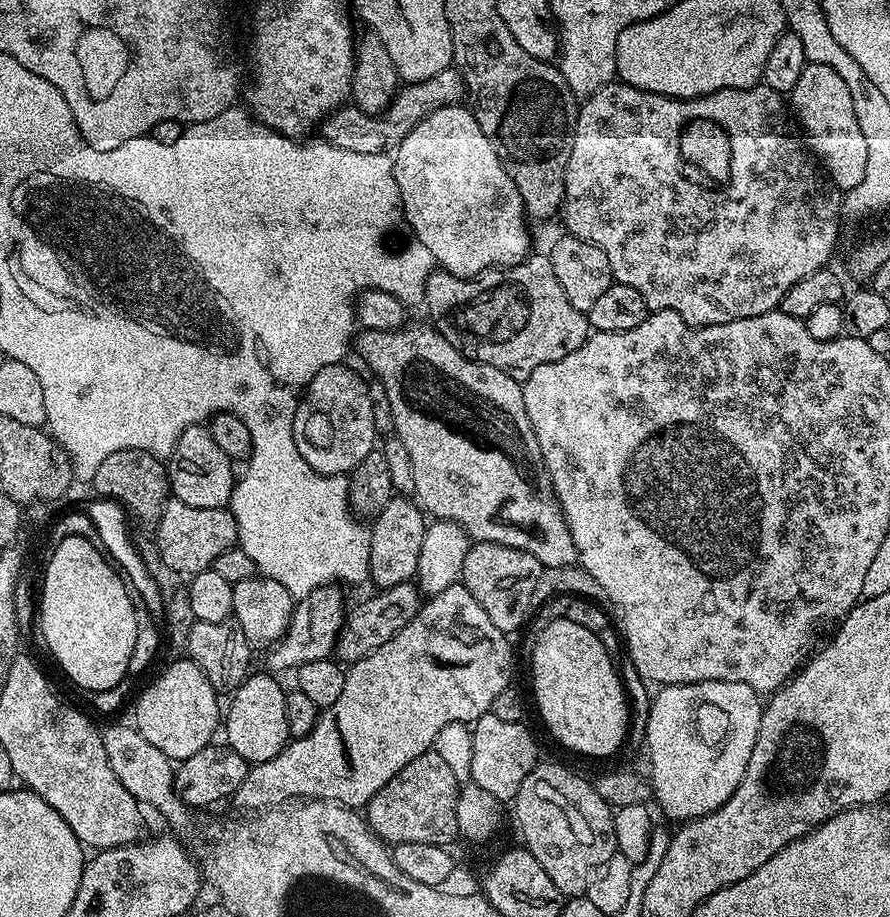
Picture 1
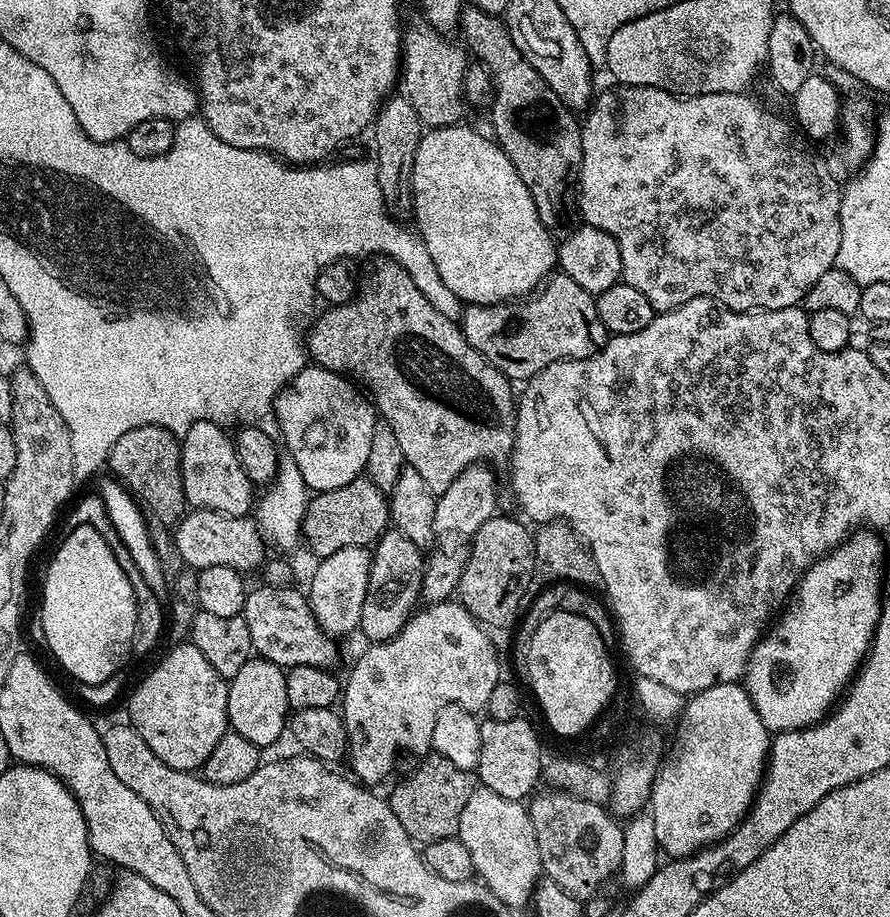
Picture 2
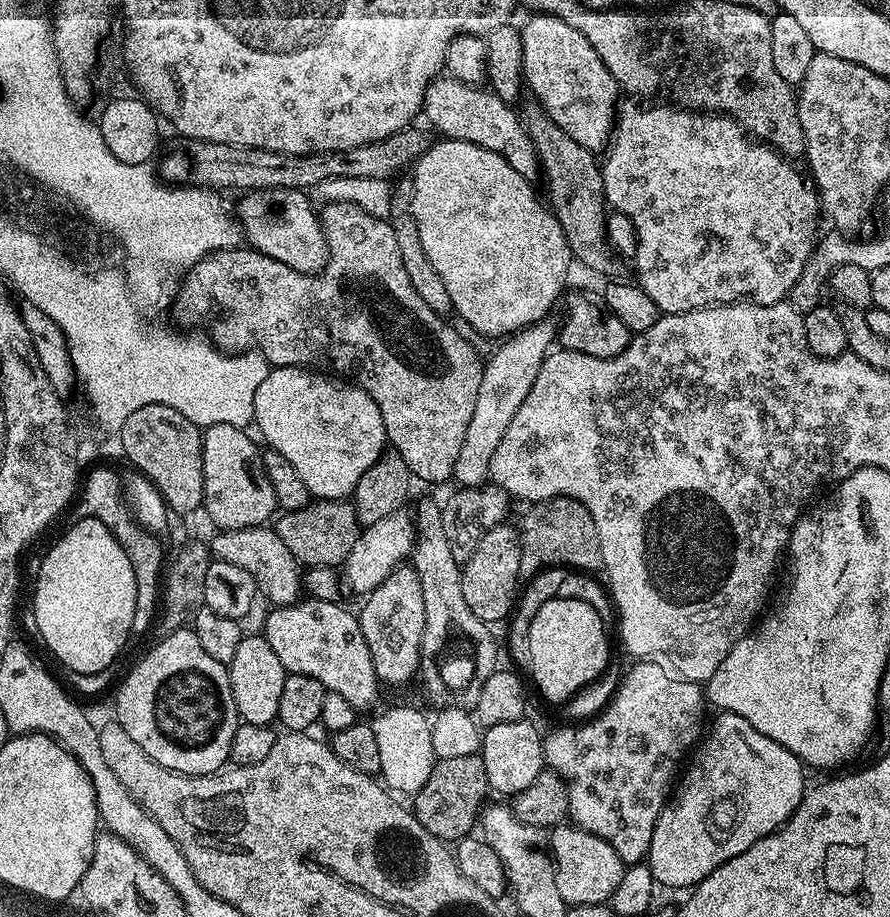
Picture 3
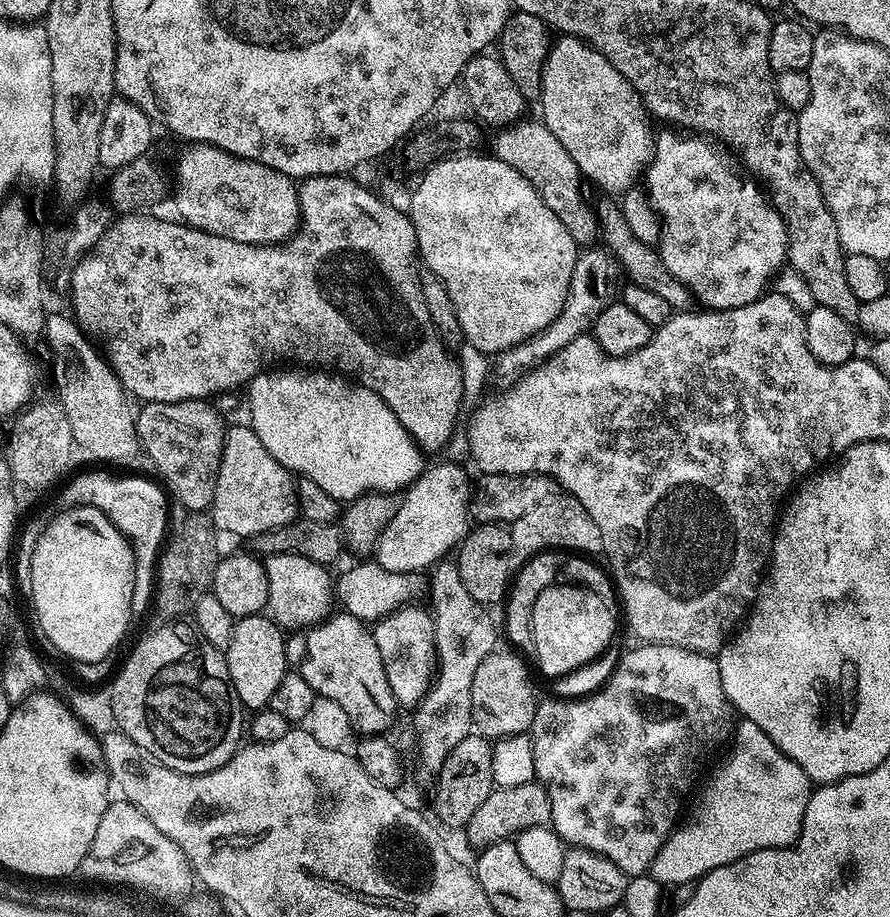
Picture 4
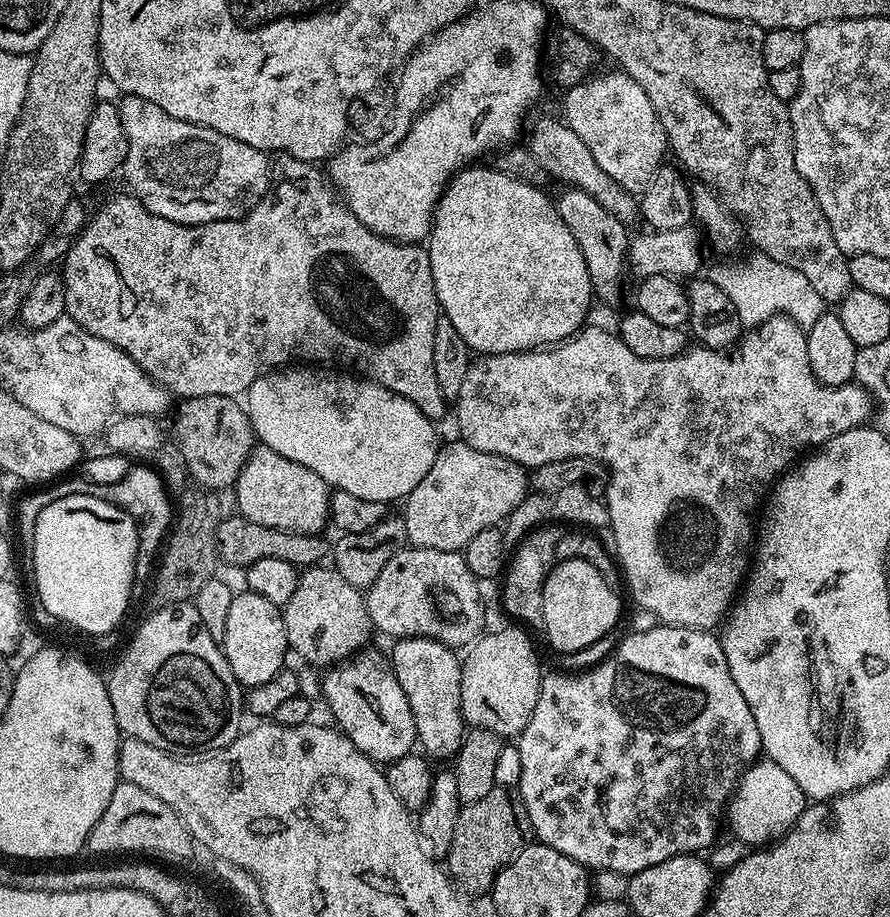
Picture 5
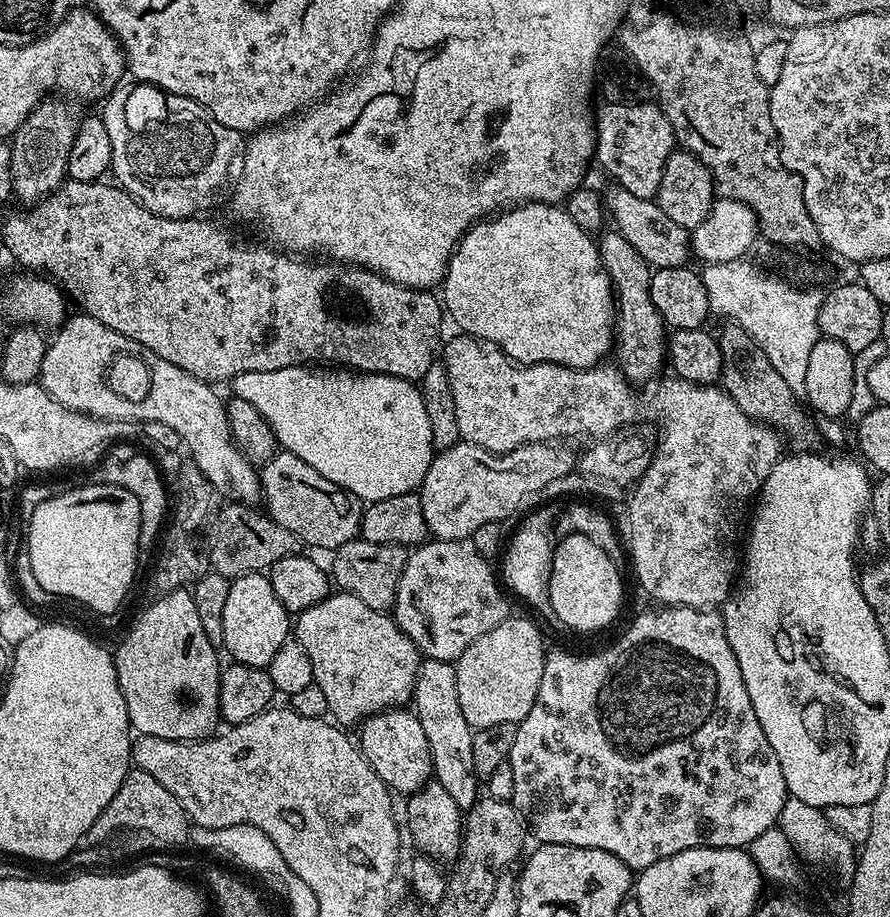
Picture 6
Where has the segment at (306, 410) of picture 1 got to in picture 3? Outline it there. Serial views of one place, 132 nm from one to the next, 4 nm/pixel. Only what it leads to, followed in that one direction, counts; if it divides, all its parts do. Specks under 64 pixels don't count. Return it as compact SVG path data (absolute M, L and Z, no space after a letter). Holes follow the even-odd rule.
M273 367L269 370L266 378L262 378L262 386L258 386L258 394L254 394L254 428L260 431L259 439L264 439L271 451L286 458L286 462L298 470L298 478L306 482L306 490L318 500L351 497L358 478L378 462L388 444L382 414L366 390L340 378L329 378L323 371L307 368Z

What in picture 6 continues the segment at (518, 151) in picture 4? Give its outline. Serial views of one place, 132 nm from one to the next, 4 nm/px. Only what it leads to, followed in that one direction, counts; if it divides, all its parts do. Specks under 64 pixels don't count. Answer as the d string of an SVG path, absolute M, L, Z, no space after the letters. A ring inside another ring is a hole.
M607 232L599 237L598 247L604 273L610 278L616 298L614 356L620 359L620 371L633 385L639 386L654 379L659 374L660 367L665 367L668 351L666 325L650 298L648 287L652 281L653 269L646 262L646 258L642 258L642 254L638 254L638 250L634 250L634 246L630 246L630 242L622 238L620 232Z

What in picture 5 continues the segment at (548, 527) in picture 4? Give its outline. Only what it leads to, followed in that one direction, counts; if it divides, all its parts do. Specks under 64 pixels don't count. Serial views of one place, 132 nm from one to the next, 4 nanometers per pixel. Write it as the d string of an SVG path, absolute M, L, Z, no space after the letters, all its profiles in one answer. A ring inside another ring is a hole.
M595 463L593 473L587 475L580 485L569 486L554 491L531 491L508 516L502 528L505 547L514 548L531 530L547 524L567 524L590 530L607 529L610 526L607 501L594 494L603 495L606 490L607 473L605 467Z

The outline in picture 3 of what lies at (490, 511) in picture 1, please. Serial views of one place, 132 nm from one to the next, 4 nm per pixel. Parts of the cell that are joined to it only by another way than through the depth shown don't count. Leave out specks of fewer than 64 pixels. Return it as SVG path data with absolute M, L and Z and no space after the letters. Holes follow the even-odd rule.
M328 202L323 206L325 208L324 212L322 208L322 223L324 234L328 238L330 253L328 267L323 274L311 276L305 272L299 272L266 254L257 252L251 246L223 248L221 252L210 252L203 256L188 271L182 281L180 291L176 294L174 313L176 312L177 318L184 324L200 324L207 316L220 312L220 317L212 324L210 339L217 348L225 353L243 354L249 350L258 350L261 356L267 358L269 365L277 368L327 370L340 378L354 378L358 387L366 390L370 398L374 398L382 414L382 422L386 426L388 444L402 458L402 462L406 462L413 477L417 481L425 480L428 484L440 484L443 480L451 481L458 450L462 450L462 442L466 438L466 426L470 426L470 418L474 418L474 402L478 402L478 386L481 385L485 361L481 353L476 352L474 346L470 346L470 342L466 342L466 338L462 338L462 334L458 334L458 330L445 317L439 316L437 312L430 310L430 306L426 306L426 302L422 302L418 290L414 290L414 286L410 283L410 274L406 274L398 250L398 238L394 238L394 230L387 219L371 216L366 210L359 208L355 202Z

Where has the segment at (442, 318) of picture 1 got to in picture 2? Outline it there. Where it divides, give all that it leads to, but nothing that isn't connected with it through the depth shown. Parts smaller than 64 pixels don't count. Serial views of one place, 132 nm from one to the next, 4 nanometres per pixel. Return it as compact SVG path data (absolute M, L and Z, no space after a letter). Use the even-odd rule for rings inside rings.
M561 271L549 276L531 299L467 305L459 326L470 346L477 348L513 382L527 382L531 376L559 360L590 358L610 339L606 326L602 326L602 318L598 318L596 296L582 290L574 278Z

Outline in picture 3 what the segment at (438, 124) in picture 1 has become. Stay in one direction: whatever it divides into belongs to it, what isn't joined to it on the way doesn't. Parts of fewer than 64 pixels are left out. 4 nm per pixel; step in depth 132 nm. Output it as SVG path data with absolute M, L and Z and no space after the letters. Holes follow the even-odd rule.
M440 138L420 156L414 164L416 173L410 176L412 181L412 216L418 222L418 238L422 238L422 250L426 250L426 258L430 258L430 266L438 270L442 277L442 283L446 285L447 292L450 293L452 312L456 316L466 318L474 330L478 330L482 335L495 338L508 338L521 328L528 328L534 323L545 319L548 311L556 304L556 299L560 296L560 291L564 288L564 283L568 280L568 267L574 264L574 257L570 246L566 242L566 234L562 234L562 226L556 221L556 215L552 213L543 203L536 201L536 192L533 185L510 162L506 162L498 154L494 154L485 148L474 146L465 140L449 140Z

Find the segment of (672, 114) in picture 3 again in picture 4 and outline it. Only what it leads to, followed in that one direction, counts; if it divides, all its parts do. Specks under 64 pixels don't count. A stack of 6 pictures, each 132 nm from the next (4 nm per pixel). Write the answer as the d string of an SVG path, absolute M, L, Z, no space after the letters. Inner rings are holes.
M664 130L668 132L659 133L656 136L656 148L652 152L652 163L646 169L646 190L656 207L656 213L660 216L660 242L658 251L660 260L692 292L697 301L700 300L705 309L719 310L721 308L741 308L750 302L757 300L759 296L765 295L770 281L776 273L785 267L788 258L788 231L782 222L780 215L769 203L764 202L763 196L746 180L742 180L738 173L711 148L709 141L704 138L697 138L692 134L681 134L676 130Z

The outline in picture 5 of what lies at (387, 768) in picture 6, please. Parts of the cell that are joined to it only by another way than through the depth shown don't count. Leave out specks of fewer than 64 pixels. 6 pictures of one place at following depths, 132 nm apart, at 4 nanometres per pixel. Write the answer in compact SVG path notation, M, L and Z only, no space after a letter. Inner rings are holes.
M361 650L325 671L328 673L324 676L324 696L336 719L335 727L362 754L375 760L377 765L387 766L417 747L414 714L410 714L410 702L406 702L406 694L402 694L402 686L398 686L398 678L392 673L385 653L383 656L380 652L368 651Z

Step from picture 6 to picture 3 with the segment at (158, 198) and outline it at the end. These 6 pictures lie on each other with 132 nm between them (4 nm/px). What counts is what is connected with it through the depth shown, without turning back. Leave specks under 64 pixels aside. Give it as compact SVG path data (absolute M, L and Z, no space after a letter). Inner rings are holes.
M249 191L239 197L241 198L240 205L234 208L234 212L247 243L257 252L266 254L294 270L315 276L327 269L330 253L321 217L318 215L317 209L316 212L312 209L308 196L307 191L269 191L267 194L263 191Z

